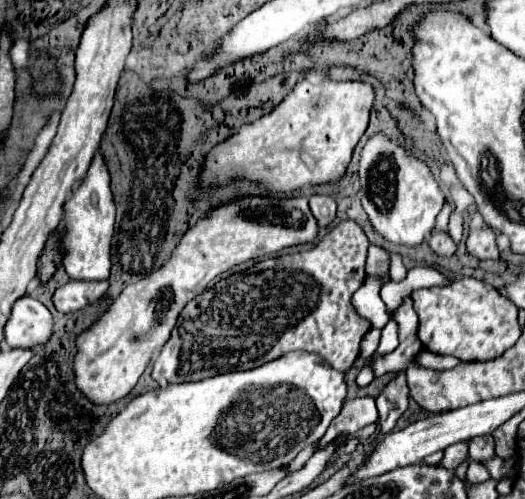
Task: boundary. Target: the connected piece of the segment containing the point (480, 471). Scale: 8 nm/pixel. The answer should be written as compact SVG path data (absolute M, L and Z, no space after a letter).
M470 461L466 475L468 475L468 483L482 483L482 481L490 479L490 473L488 473L486 465L484 463L476 463L476 461Z

